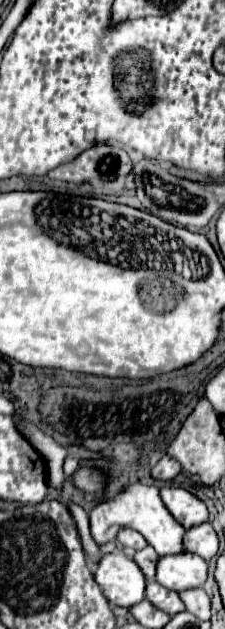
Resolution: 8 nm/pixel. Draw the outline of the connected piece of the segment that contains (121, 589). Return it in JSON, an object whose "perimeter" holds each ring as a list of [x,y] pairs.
{"perimeter":[[[122,549],[102,555],[94,579],[110,605],[132,607],[144,599],[144,575],[138,565],[122,553]]]}

